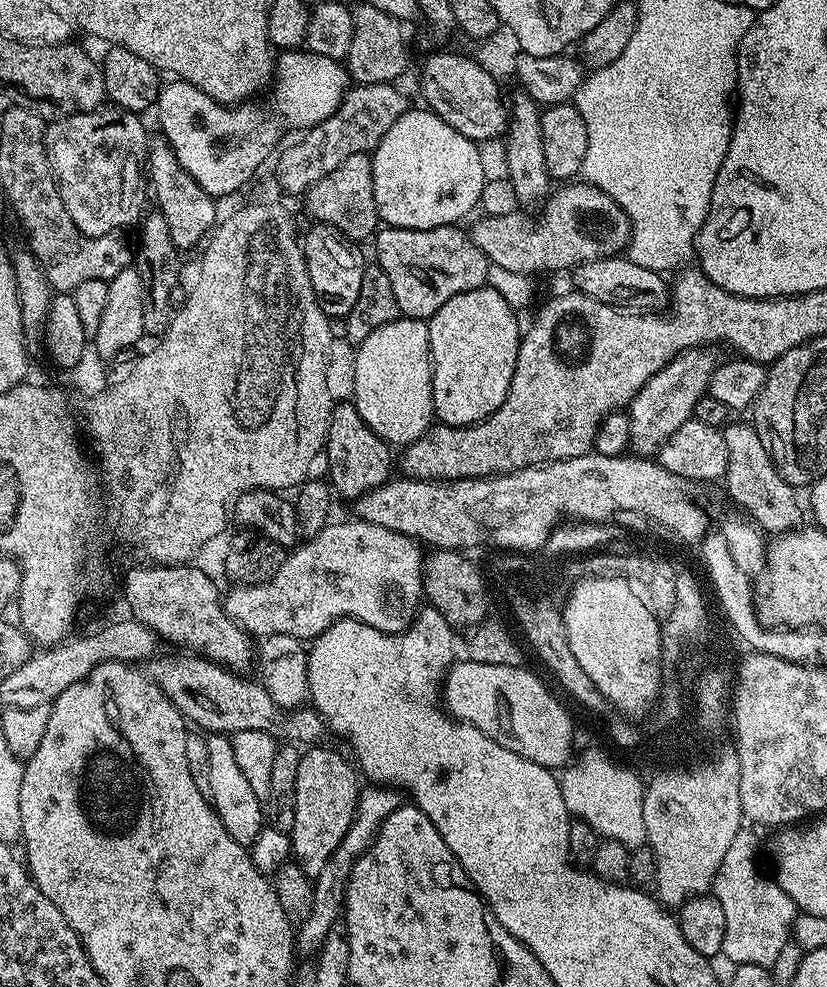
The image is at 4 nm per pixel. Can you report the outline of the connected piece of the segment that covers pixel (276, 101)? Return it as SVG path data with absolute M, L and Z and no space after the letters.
M296 50L279 53L274 64L276 93L264 106L252 102L234 107L219 105L192 83L179 78L165 83L156 103L163 139L168 141L178 162L207 196L221 198L248 184L257 165L273 155L276 137L283 131L309 129L330 118L350 84L347 71L336 62L323 65L324 72L300 72Z

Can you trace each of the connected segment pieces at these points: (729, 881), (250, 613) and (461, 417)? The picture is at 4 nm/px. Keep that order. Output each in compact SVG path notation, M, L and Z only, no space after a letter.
M742 826L734 836L722 866L716 872L714 888L726 913L723 957L727 957L733 965L762 965L770 968L778 958L779 951L790 942L798 909L775 879L760 874L754 860L760 848L760 838L754 831L751 827Z
M353 518L349 524L335 524L329 523L325 528L318 533L317 536L311 537L307 542L305 548L300 548L296 553L289 555L284 561L284 565L278 570L278 574L274 579L268 581L267 584L246 584L243 586L236 586L232 593L223 597L222 603L224 605L224 613L232 620L235 620L249 636L253 638L263 638L270 634L290 634L294 638L303 640L305 642L311 641L317 636L321 636L323 632L331 626L335 620L341 618L351 618L353 620L361 620L364 624L370 625L377 633L392 632L396 628L396 620L392 617L392 588L405 600L406 603L412 604L416 599L421 599L422 596L422 556L420 560L421 545L417 543L413 537L404 536L402 533L392 532L390 529L383 528L380 525L369 523L365 519Z
M487 286L475 288L469 292L454 292L441 303L440 309L427 321L428 341L432 347L432 407L437 421L452 424L448 426L475 426L487 420L497 408L504 405L504 400L508 397L508 387L512 385L512 375L516 369L516 356L522 347L522 324L520 328L520 324L516 320L519 320L517 313L513 312L511 306L506 302L506 298L502 298L502 294L498 294L498 290Z

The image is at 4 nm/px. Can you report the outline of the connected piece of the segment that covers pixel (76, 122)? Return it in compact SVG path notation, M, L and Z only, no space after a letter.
M115 106L109 107L109 112L105 110L97 110L95 112L80 112L77 116L65 116L55 125L56 129L51 129L50 143L48 144L48 161L51 164L52 175L55 177L57 189L60 191L62 202L65 204L66 210L73 219L74 226L78 231L86 237L111 237L119 228L128 228L132 223L135 225L141 219L140 212L140 187L146 184L146 165L148 162L148 150L150 147L150 135L144 129L144 124L139 115L134 112L126 112Z

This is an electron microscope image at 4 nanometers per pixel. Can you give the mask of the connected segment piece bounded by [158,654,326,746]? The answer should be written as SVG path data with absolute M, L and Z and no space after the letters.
M184 654L181 660L168 660L160 668L158 683L164 691L164 697L180 711L181 716L189 725L197 724L204 731L204 734L231 734L234 732L265 732L274 738L279 738L284 742L295 742L300 746L316 746L326 733L326 721L315 707L301 706L291 709L282 709L270 698L270 694L263 684L255 679L243 680L240 676L235 676L232 672L227 672L223 668L223 663L212 658L193 658Z

